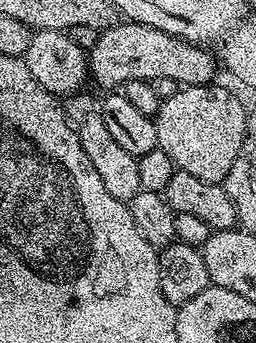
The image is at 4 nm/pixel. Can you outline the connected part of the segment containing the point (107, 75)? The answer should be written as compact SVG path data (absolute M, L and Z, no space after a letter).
M112 28L102 31L97 37L99 46L88 49L89 76L101 88L113 90L116 86L124 86L132 80L154 80L155 78L175 78L179 86L212 85L213 75L219 72L219 64L213 52L206 50L202 56L129 56L133 52L133 40L129 36L121 36Z

